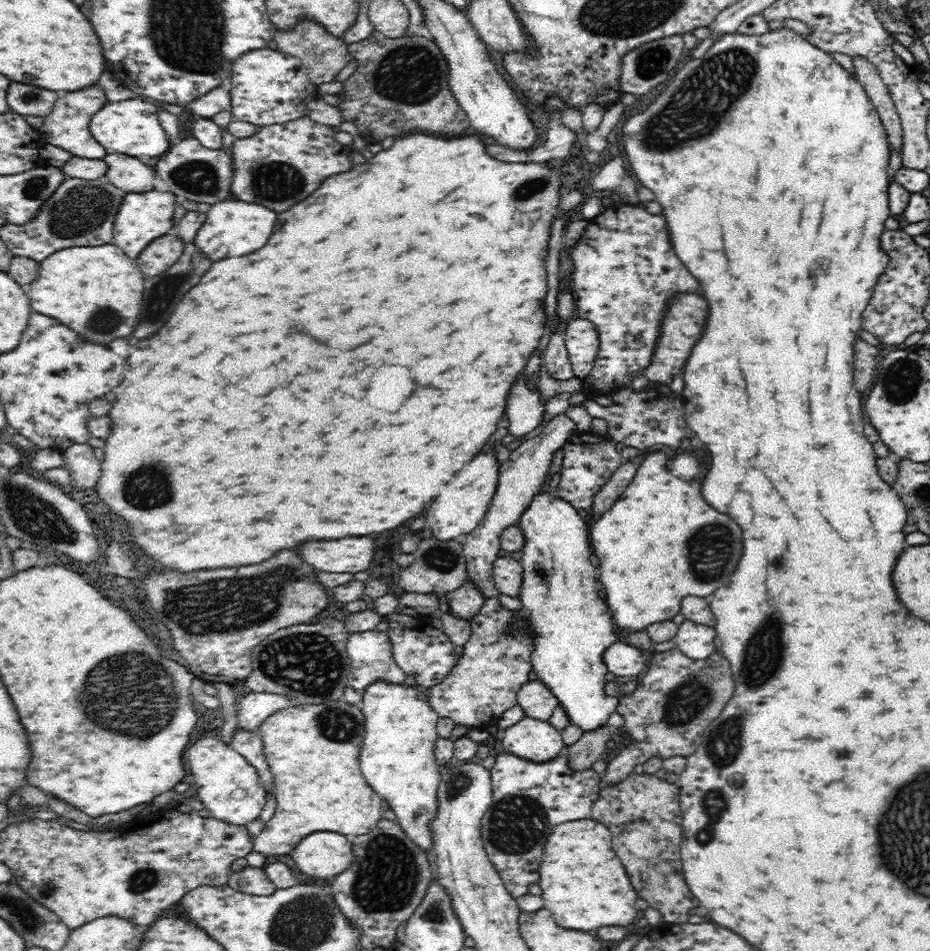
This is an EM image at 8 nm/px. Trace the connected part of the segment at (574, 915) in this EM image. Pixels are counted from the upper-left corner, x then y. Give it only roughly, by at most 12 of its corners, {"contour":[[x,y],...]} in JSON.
{"contour":[[594,819],[557,824],[540,888],[558,926],[637,921],[637,892]]}

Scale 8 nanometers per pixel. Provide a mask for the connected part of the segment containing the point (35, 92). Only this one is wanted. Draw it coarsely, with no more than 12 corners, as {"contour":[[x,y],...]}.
{"contour":[[12,82],[8,105],[45,117],[60,94]]}

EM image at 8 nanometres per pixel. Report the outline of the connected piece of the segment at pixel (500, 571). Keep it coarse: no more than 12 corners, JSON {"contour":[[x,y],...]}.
{"contour":[[500,556],[492,562],[492,581],[499,592],[518,596],[521,563]]}

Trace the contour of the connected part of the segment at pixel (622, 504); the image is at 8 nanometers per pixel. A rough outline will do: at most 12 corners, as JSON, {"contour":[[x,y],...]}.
{"contour":[[650,453],[589,521],[616,626],[679,620],[736,570],[742,530]]}

